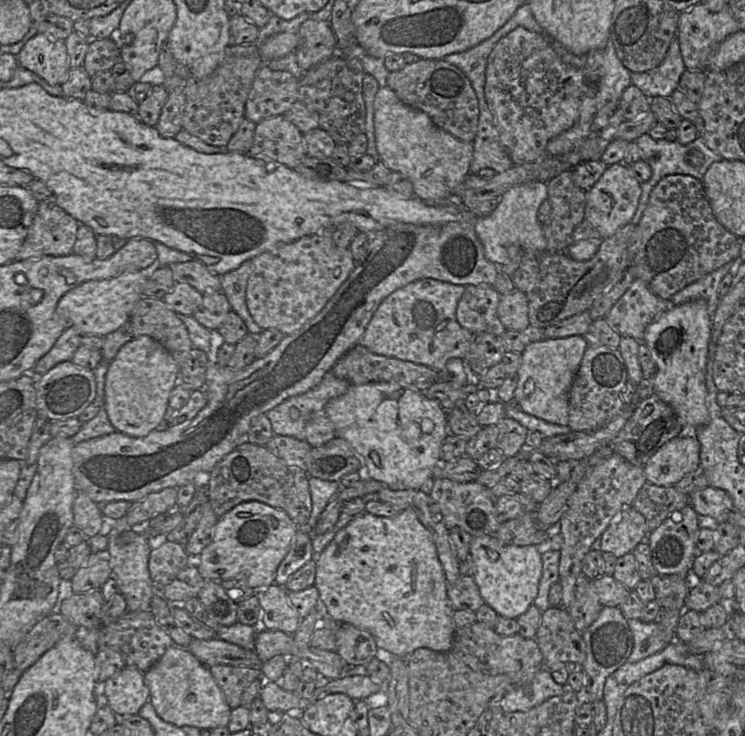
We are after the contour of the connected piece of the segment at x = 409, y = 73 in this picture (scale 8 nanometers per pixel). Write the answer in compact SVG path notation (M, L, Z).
M419 59L407 63L395 72L389 72L387 87L406 105L430 116L436 126L455 138L473 142L479 120L479 103L471 82L456 66L444 59Z

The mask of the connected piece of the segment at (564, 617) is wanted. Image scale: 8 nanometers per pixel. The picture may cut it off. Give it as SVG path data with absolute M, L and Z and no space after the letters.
M549 607L542 612L535 640L543 656L543 668L550 672L568 662L581 664L586 659L586 644L568 610Z

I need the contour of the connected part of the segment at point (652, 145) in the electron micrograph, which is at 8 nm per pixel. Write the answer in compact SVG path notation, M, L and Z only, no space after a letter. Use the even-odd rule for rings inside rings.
M648 133L641 135L639 138L635 140L635 142L642 150L645 156L645 161L650 165L652 169L652 175L649 180L640 183L642 188L642 193L639 199L638 208L630 222L634 225L637 225L639 223L642 214L647 206L653 187L663 177L670 174L681 174L681 175L689 175L702 181L703 176L705 175L710 165L714 162L718 162L724 159L721 155L708 148L700 135L694 141L690 142L687 145L683 145L676 140L675 141L668 141L666 139L655 140ZM690 149L698 149L699 151L702 152L703 163L700 166L697 167L692 166L686 161L685 156Z

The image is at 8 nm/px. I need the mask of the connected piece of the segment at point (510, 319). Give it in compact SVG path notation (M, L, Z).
M514 289L511 293L501 296L497 315L506 330L521 331L530 325L528 309L526 294Z

